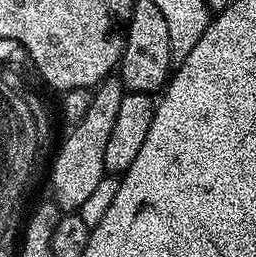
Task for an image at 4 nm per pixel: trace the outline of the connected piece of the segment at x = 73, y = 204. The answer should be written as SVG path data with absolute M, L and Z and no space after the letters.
M111 76L99 83L92 92L92 102L86 115L70 128L70 134L61 144L50 170L49 194L61 211L81 211L84 200L92 196L100 180L105 178L104 150L108 146L108 137L112 134L125 93L125 86L119 77Z

